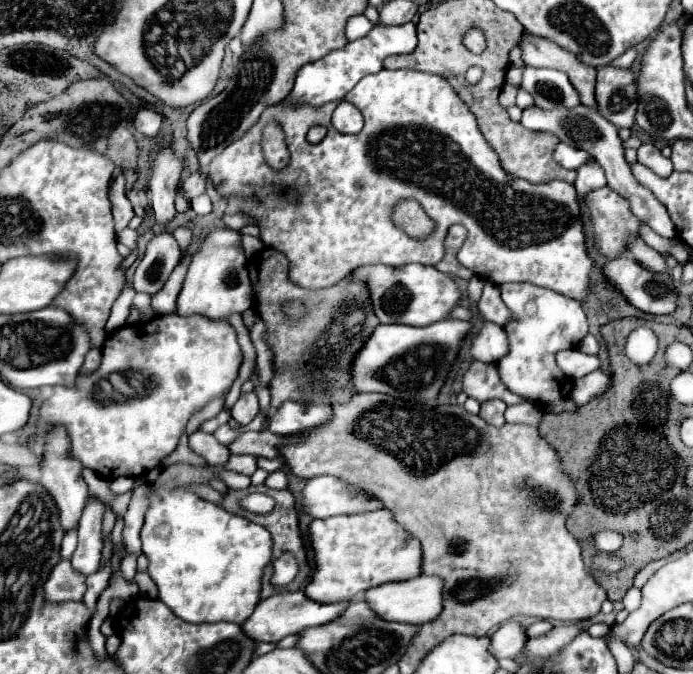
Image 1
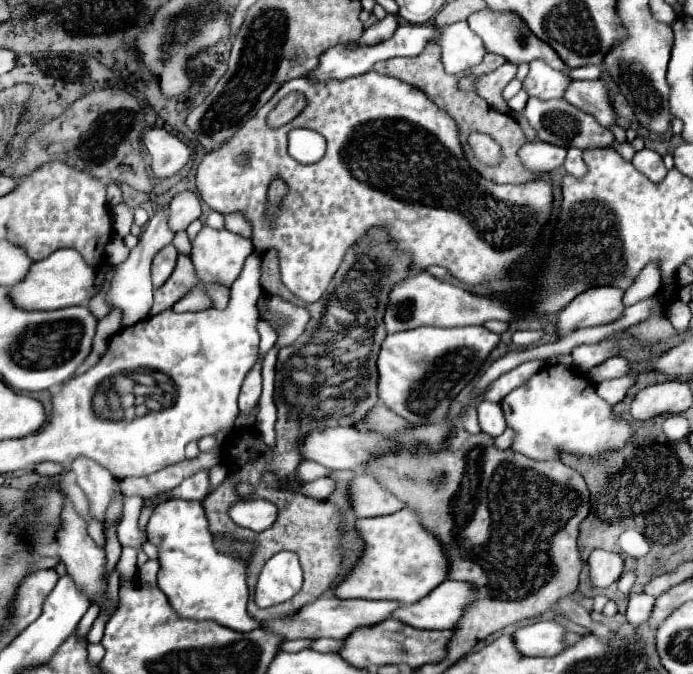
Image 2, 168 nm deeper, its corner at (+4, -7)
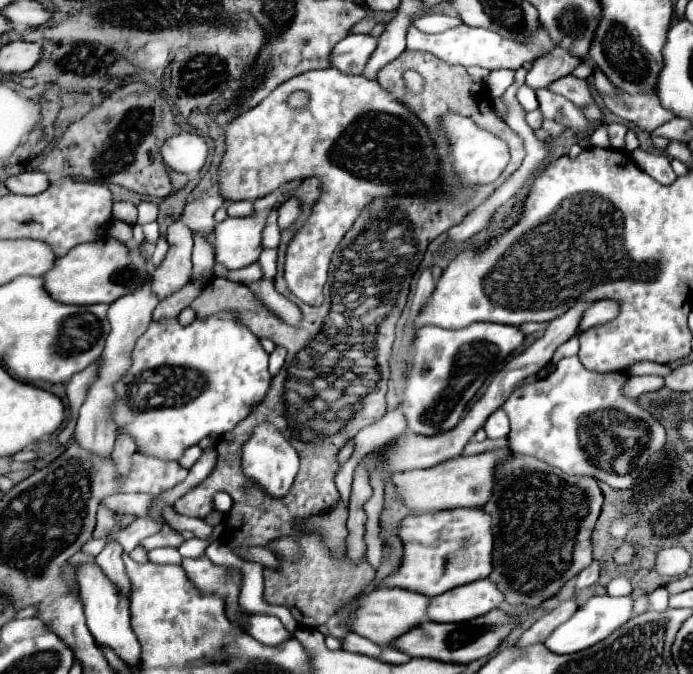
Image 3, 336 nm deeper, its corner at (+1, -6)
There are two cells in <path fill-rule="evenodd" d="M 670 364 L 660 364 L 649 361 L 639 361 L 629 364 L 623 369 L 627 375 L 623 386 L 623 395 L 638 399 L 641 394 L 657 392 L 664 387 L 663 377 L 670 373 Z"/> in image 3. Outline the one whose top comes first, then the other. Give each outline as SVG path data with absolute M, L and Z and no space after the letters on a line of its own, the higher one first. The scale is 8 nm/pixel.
M639 361L629 364L623 369L623 374L627 377L634 375L658 375L660 377L667 376L670 373L670 364L660 364L649 361Z
M634 375L627 377L622 393L629 398L638 399L641 394L657 392L664 386L663 377L658 375Z

